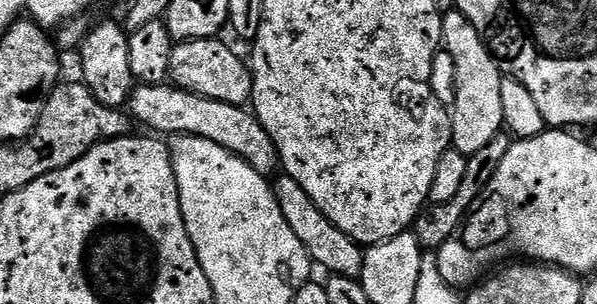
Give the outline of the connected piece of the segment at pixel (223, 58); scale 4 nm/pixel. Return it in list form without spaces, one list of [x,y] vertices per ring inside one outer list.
[[[207,37],[173,44],[168,76],[177,89],[185,89],[218,103],[247,106],[252,99],[252,70],[249,62],[245,58],[243,61],[224,39]]]

